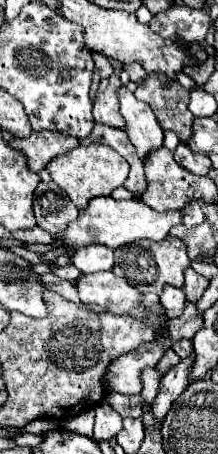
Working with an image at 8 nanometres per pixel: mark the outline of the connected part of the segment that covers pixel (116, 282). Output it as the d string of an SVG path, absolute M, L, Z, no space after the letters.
M113 271L83 275L77 281L77 287L83 303L99 305L113 315L127 315L131 309L141 305L141 293Z

